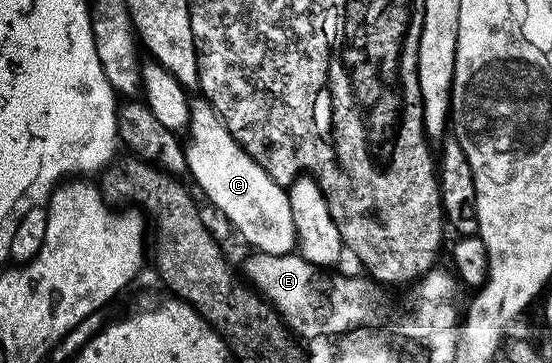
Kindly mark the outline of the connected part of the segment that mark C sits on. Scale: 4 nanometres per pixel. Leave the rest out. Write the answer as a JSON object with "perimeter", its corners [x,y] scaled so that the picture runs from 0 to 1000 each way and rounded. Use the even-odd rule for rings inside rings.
{"perimeter":[[[357,275],[344,278],[344,391],[333,399],[341,488],[359,507],[357,529],[366,529],[420,617],[440,609],[446,620],[435,623],[431,642],[466,694],[493,702],[527,694],[540,672],[540,642],[520,523],[444,421],[380,281]]]}

